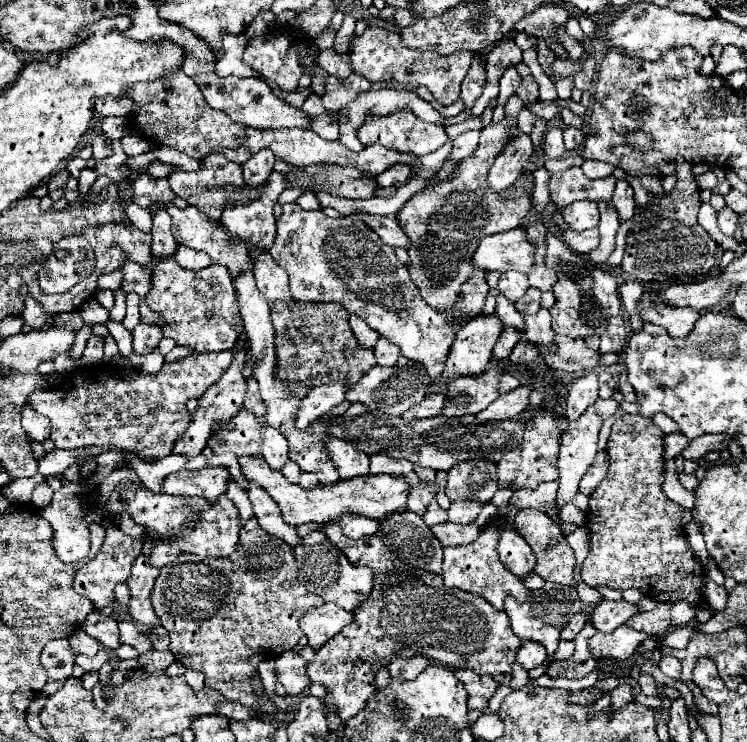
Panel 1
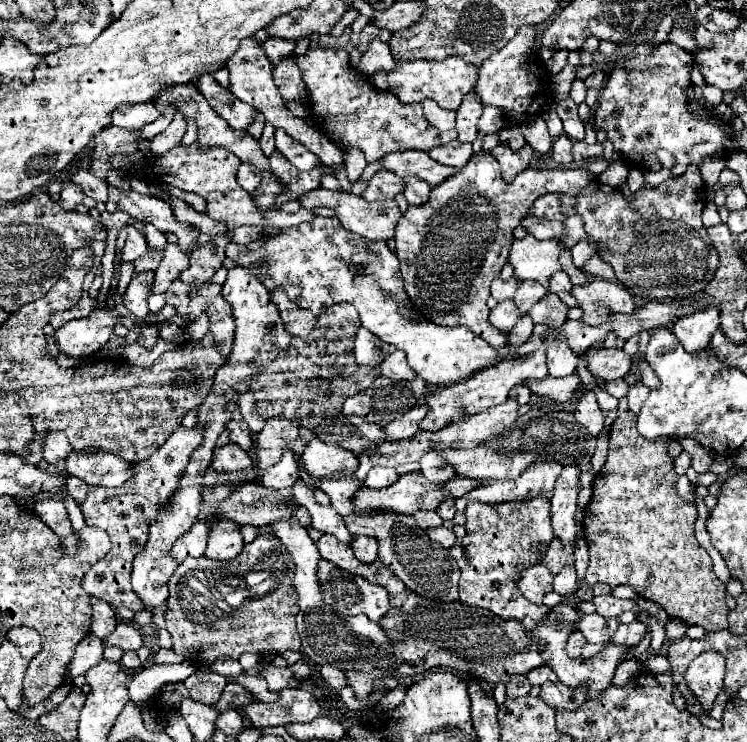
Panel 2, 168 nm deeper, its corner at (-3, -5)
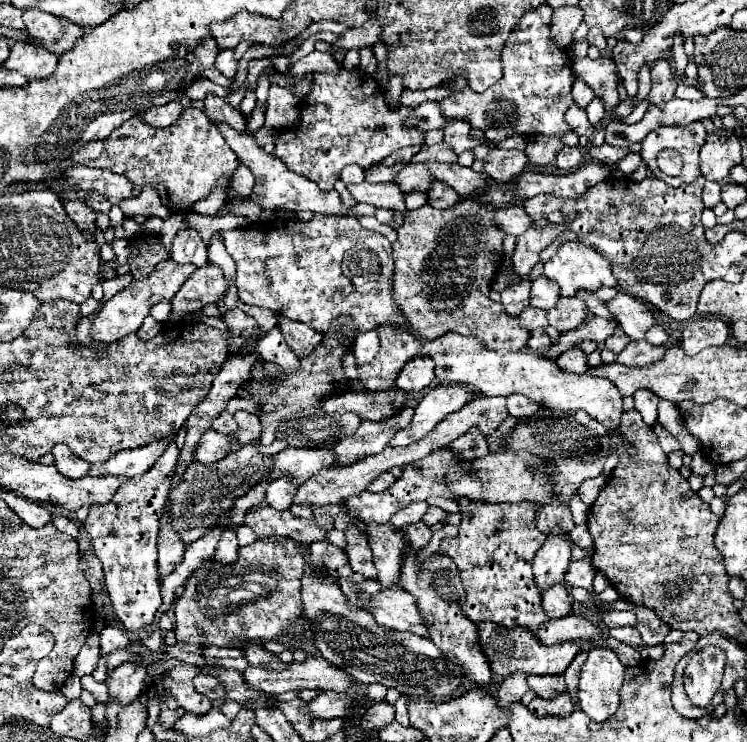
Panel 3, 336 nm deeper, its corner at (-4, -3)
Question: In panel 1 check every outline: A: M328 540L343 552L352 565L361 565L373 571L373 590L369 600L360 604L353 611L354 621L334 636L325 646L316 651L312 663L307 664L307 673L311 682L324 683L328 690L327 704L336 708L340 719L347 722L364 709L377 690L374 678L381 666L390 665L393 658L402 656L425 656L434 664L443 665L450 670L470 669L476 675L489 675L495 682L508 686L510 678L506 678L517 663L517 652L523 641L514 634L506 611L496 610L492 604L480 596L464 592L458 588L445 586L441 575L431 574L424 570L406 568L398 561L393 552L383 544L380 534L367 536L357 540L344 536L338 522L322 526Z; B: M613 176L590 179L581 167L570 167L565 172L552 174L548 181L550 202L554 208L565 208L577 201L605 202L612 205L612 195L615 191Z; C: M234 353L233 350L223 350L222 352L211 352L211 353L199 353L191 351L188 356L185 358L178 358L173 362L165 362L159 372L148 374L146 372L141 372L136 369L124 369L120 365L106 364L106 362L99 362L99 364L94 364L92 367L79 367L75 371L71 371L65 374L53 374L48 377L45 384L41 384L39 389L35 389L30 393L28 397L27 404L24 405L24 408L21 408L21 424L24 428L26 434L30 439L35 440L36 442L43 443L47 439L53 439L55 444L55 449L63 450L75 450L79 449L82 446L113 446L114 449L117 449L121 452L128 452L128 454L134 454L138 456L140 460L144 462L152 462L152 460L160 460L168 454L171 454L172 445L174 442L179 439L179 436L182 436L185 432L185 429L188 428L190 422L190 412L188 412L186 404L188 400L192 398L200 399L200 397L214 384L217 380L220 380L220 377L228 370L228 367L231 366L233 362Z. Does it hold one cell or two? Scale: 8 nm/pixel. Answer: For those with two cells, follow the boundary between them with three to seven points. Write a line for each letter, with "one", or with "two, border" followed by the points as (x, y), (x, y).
A: one
B: one
C: two, border (27, 402), (50, 421), (52, 437)

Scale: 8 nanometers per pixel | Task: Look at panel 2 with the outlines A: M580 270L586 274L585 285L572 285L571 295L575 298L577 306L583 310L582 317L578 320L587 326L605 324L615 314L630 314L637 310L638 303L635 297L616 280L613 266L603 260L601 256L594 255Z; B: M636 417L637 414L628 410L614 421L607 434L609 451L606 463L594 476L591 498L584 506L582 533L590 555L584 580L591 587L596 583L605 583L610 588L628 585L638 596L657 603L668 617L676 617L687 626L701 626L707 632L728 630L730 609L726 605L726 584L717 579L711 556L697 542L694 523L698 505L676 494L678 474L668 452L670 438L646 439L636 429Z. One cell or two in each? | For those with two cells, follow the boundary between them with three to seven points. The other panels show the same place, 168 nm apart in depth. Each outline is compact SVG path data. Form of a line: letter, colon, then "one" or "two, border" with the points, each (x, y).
A: two, border (586, 274), (601, 277), (615, 280)
B: one

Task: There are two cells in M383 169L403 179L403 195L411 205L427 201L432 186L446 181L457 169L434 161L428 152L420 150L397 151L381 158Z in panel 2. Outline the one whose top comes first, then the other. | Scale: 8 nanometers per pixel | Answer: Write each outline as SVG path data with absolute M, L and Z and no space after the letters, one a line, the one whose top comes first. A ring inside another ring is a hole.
M420 150L397 151L389 153L381 158L380 163L383 169L394 173L397 177L416 175L427 181L427 184L434 186L446 181L457 169L448 168L434 161L428 152Z
M406 175L403 177L403 195L411 205L421 205L427 201L431 192L432 186L427 184L427 181L419 178L416 175Z

